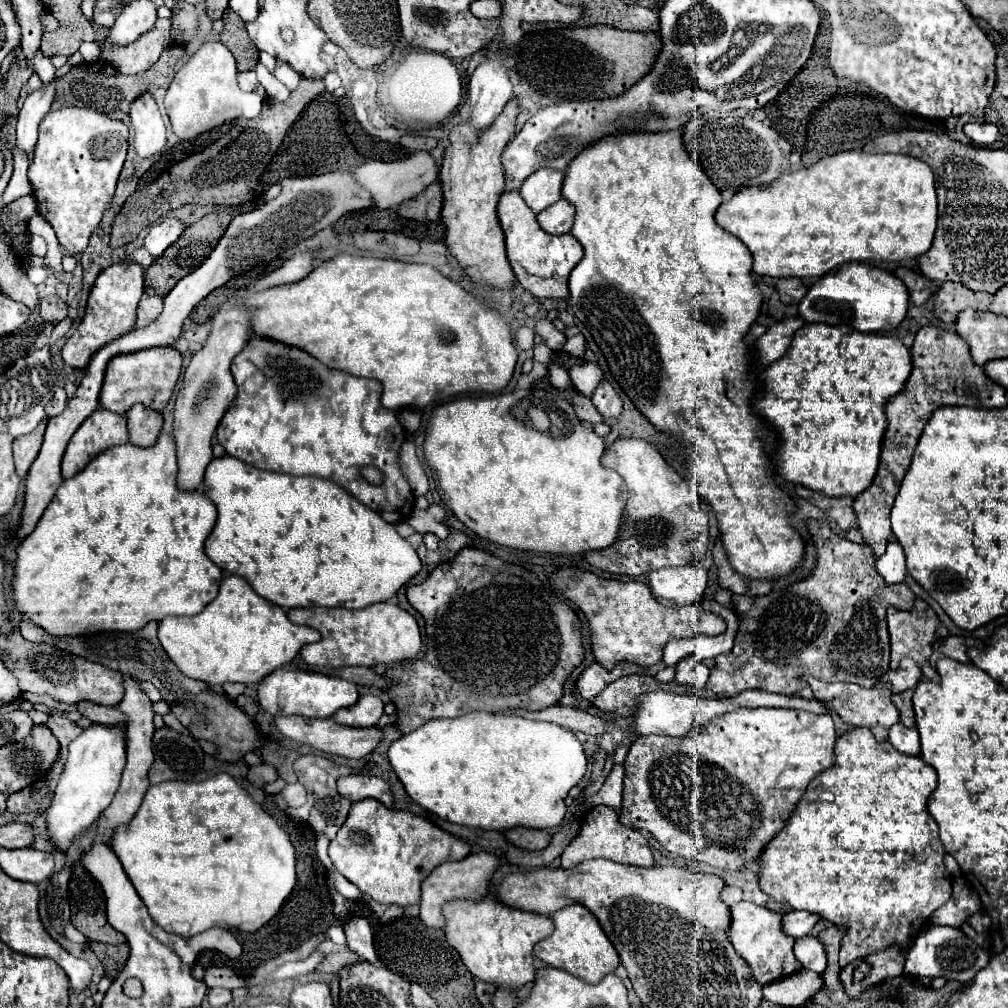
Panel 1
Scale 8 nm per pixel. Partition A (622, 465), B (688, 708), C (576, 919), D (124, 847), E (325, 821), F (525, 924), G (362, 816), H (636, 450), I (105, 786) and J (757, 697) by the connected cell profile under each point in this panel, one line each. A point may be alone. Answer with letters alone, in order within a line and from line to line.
A H
B J
C
D
E
F
G
I

